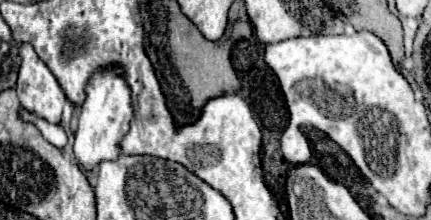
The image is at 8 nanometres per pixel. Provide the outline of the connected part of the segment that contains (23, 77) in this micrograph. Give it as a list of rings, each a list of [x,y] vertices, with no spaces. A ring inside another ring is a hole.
[[[22,44],[20,54],[22,64],[18,72],[16,92],[22,108],[48,120],[50,124],[60,124],[66,104],[64,90],[30,44]]]

